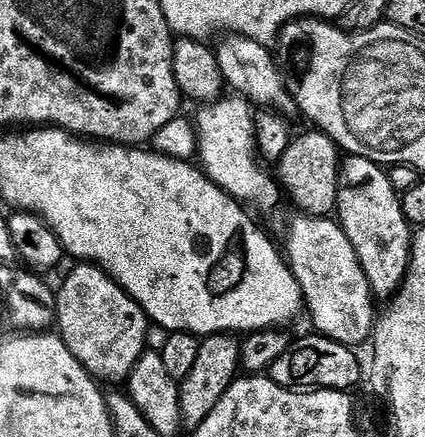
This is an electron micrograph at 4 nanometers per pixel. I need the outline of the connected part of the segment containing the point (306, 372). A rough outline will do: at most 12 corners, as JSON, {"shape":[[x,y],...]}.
{"shape":[[310,333],[270,365],[280,387],[352,392],[352,346]]}

